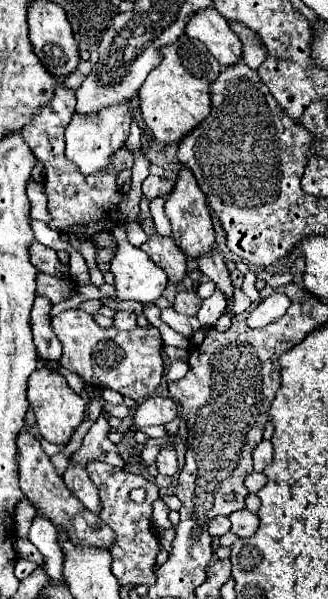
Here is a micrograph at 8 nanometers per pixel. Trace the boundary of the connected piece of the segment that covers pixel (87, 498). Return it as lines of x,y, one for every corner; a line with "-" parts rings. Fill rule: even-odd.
68,456
68,468
64,472
64,482
66,486
74,492
74,496
92,512
100,512
100,500
98,500
98,490
92,484
86,466
72,464
72,456

